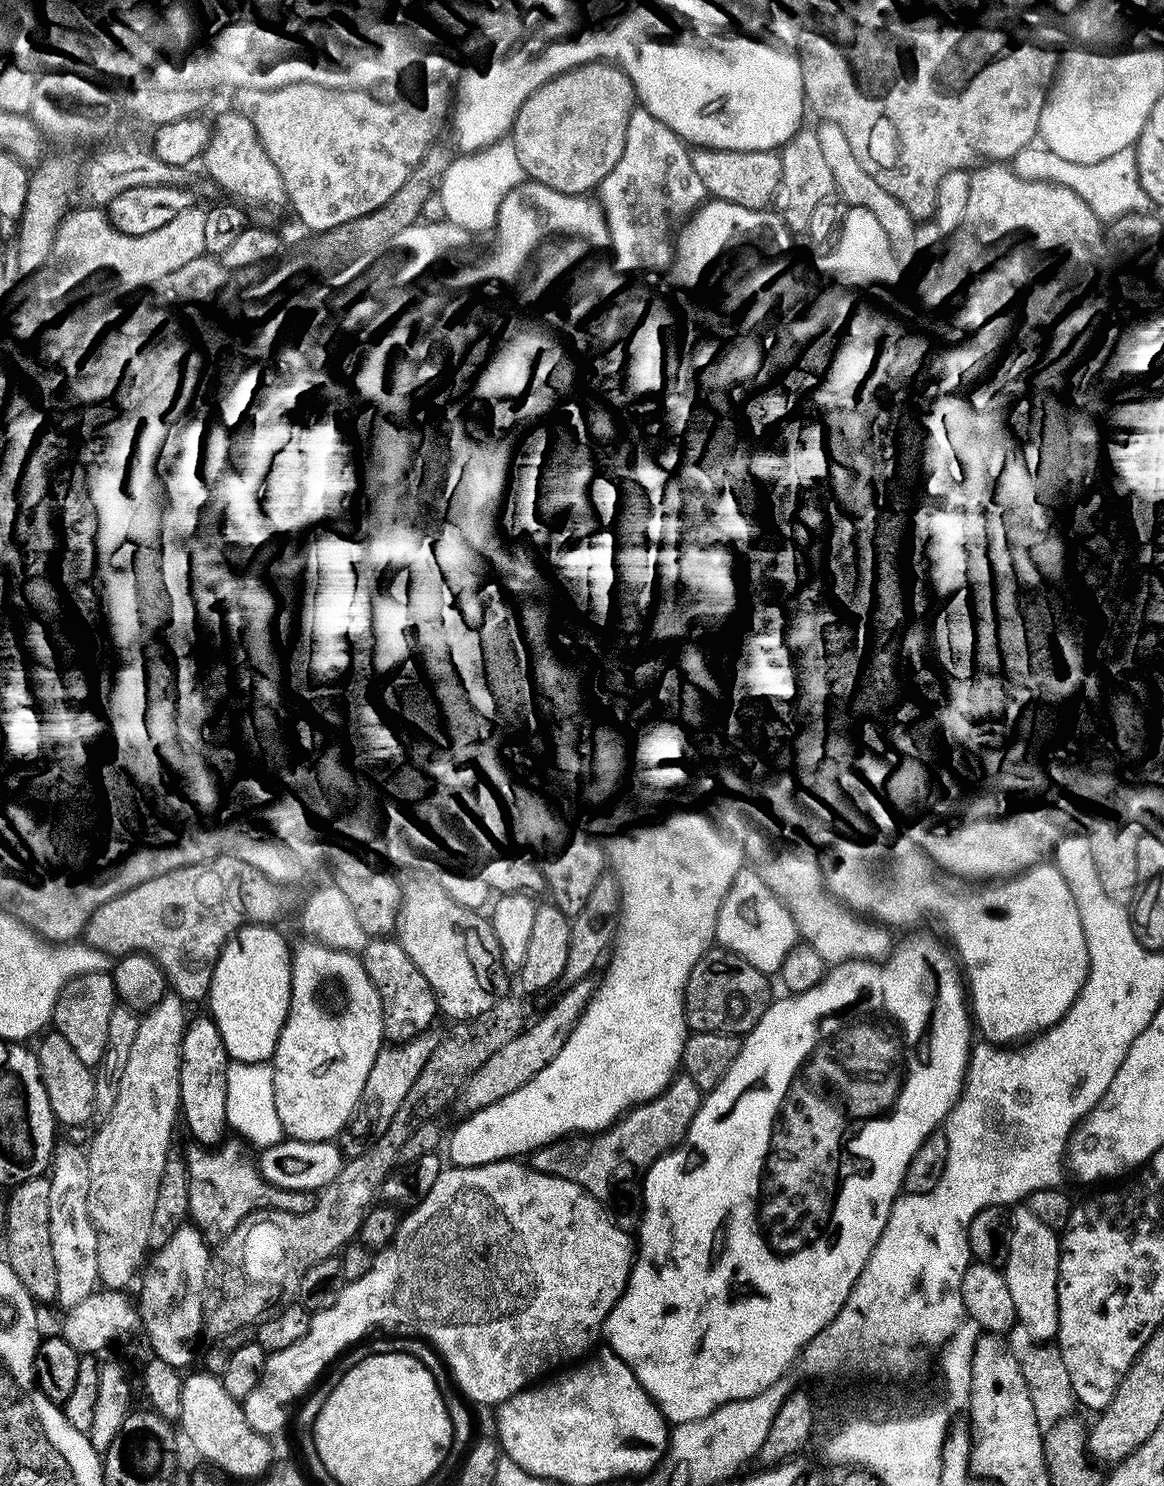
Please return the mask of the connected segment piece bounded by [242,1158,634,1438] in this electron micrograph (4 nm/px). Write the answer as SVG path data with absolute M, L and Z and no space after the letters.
M509 1158L506 1160L495 1160L494 1162L490 1162L489 1164L483 1164L482 1166L474 1166L473 1168L458 1168L455 1166L445 1167L438 1174L438 1182L434 1182L434 1186L430 1186L430 1194L426 1194L426 1198L422 1198L422 1202L420 1204L415 1205L401 1219L400 1227L396 1232L396 1236L393 1237L391 1243L386 1245L384 1248L380 1249L375 1253L374 1259L372 1261L372 1265L370 1266L370 1270L368 1273L363 1274L362 1278L358 1278L357 1280L348 1280L344 1285L344 1289L342 1290L342 1294L338 1294L338 1302L334 1302L334 1306L330 1306L326 1310L322 1310L321 1312L312 1312L311 1317L312 1321L310 1322L310 1326L306 1330L306 1334L302 1337L298 1342L294 1342L294 1346L286 1346L286 1350L278 1350L277 1352L271 1353L267 1357L265 1362L265 1366L263 1371L260 1373L260 1378L257 1382L255 1388L253 1388L252 1392L242 1401L242 1407L244 1409L244 1413L246 1414L247 1421L250 1422L250 1426L254 1431L258 1433L262 1433L262 1435L267 1436L269 1438L276 1438L276 1435L279 1434L280 1431L283 1430L284 1427L289 1427L290 1424L290 1412L288 1416L288 1407L291 1406L292 1403L295 1405L297 1401L301 1399L321 1379L320 1376L324 1371L328 1368L328 1363L331 1362L332 1359L335 1358L339 1352L344 1352L347 1350L351 1344L359 1345L361 1341L365 1339L364 1335L367 1334L368 1331L371 1330L372 1327L376 1328L388 1328L393 1324L396 1328L409 1328L412 1332L417 1332L420 1336L425 1336L426 1339L429 1340L430 1343L433 1344L434 1347L440 1351L440 1356L442 1359L448 1363L448 1368L452 1371L452 1376L456 1379L456 1384L461 1388L462 1391L465 1392L466 1395L469 1396L470 1399L473 1400L471 1403L473 1405L476 1404L492 1404L491 1406L499 1406L504 1400L509 1400L511 1396L514 1394L518 1394L519 1392L524 1391L524 1389L531 1385L533 1382L539 1381L541 1377L540 1375L543 1372L548 1372L551 1368L556 1368L559 1364L564 1364L567 1360L576 1360L579 1361L581 1357L585 1355L584 1351L587 1350L588 1347L591 1346L592 1343L597 1339L598 1341L601 1339L602 1333L604 1331L604 1323L606 1322L606 1318L610 1314L610 1310L614 1310L614 1306L617 1302L620 1301L621 1294L624 1293L624 1287L628 1284L628 1275L632 1272L632 1262L634 1259L634 1240L632 1240L627 1231L625 1229L619 1228L616 1224L613 1213L609 1211L605 1205L601 1204L599 1200L593 1198L586 1190L582 1190L582 1186L578 1186L574 1182L566 1182L566 1178L558 1178L557 1176L551 1176L550 1174L546 1174L545 1172L539 1172L538 1170L534 1170L527 1163L521 1162L516 1158Z

